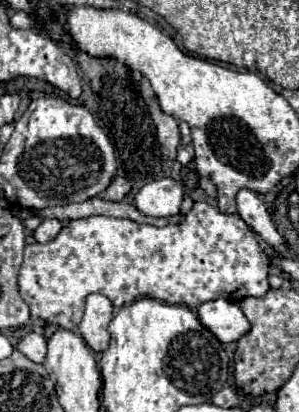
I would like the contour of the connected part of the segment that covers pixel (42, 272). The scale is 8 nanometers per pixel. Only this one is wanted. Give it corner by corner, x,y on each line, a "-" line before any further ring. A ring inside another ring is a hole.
196,201
184,223
168,227
138,225
130,219
116,217
86,217
70,221
50,243
26,245
18,285
22,299
30,305
32,319
76,331
84,315
84,301
90,293
106,295
116,309
120,309
126,299
132,303
132,299
138,297
154,297
196,309
214,299
238,303
244,297
262,297
270,289
268,269
268,253
258,245
254,233
238,215
220,213
206,201

